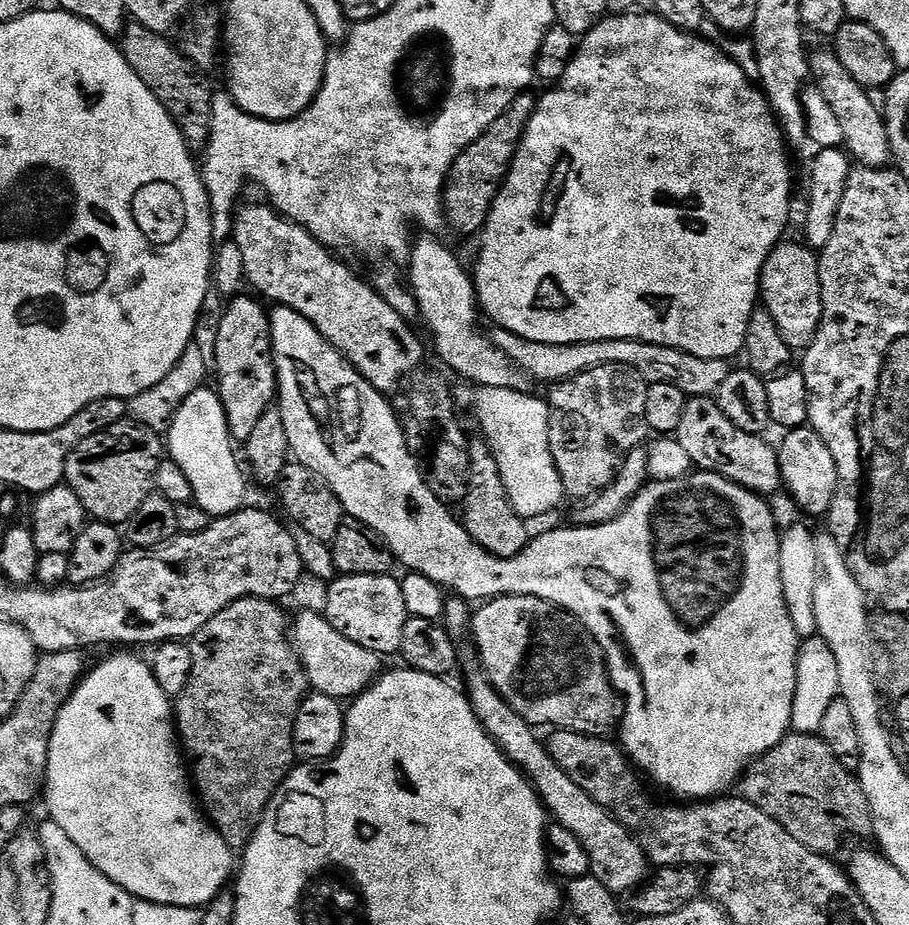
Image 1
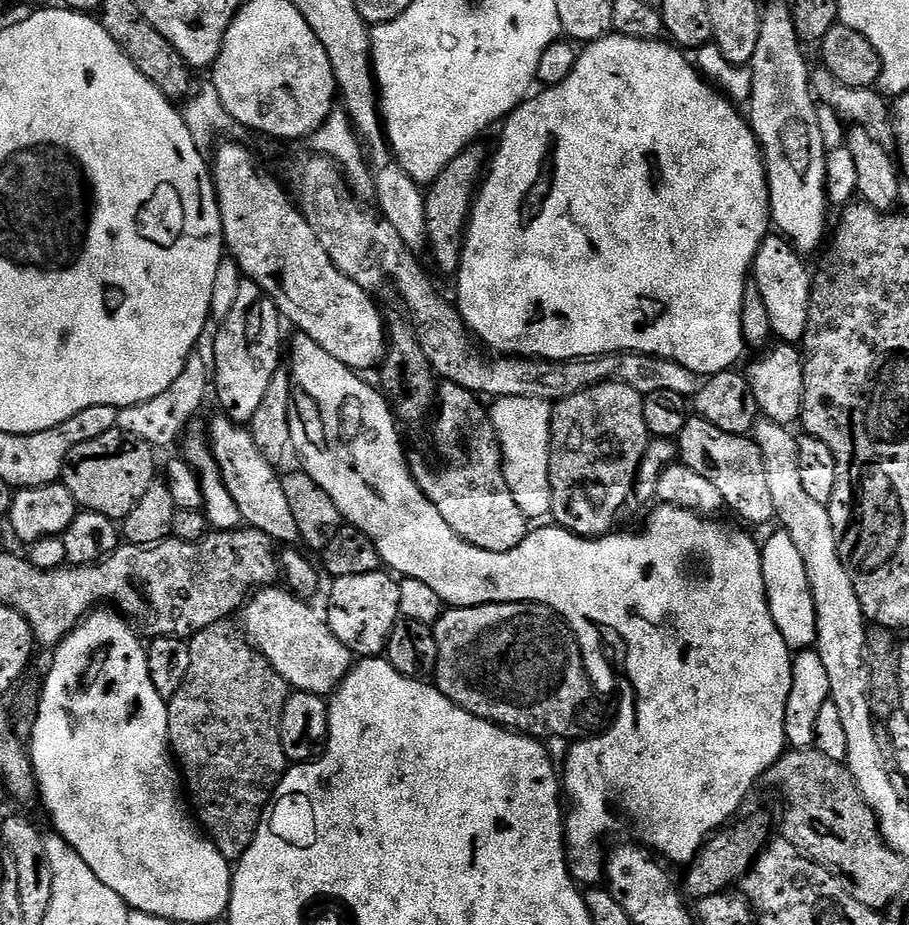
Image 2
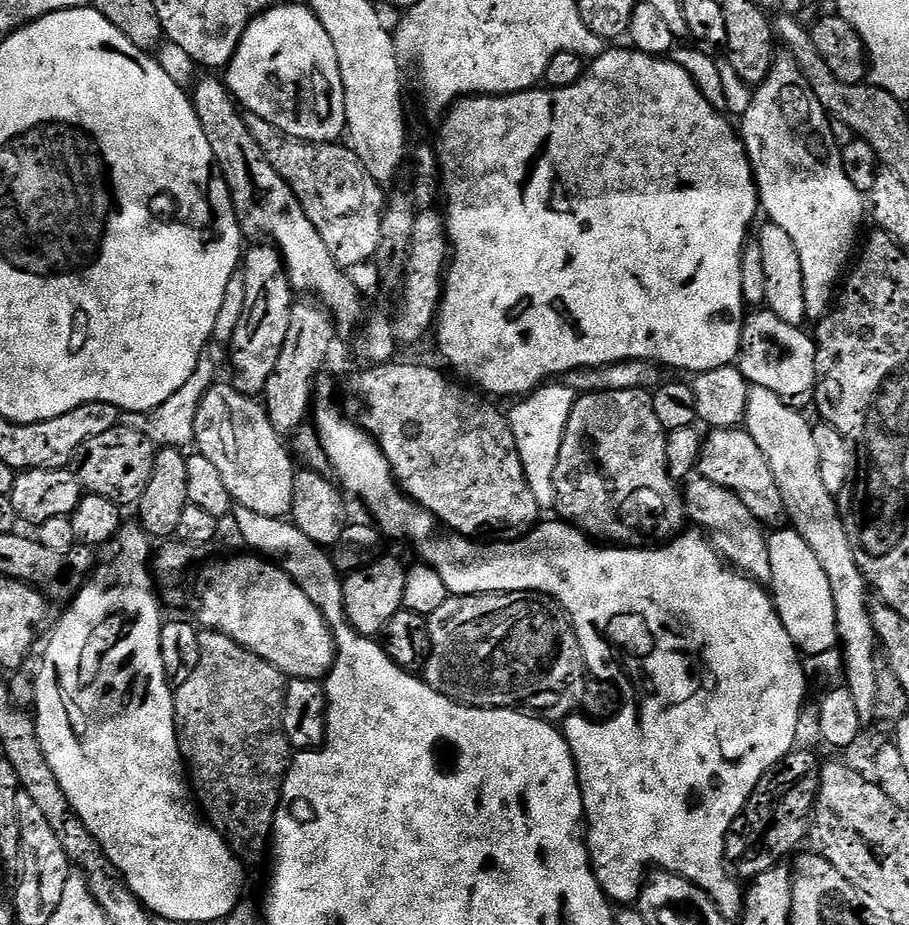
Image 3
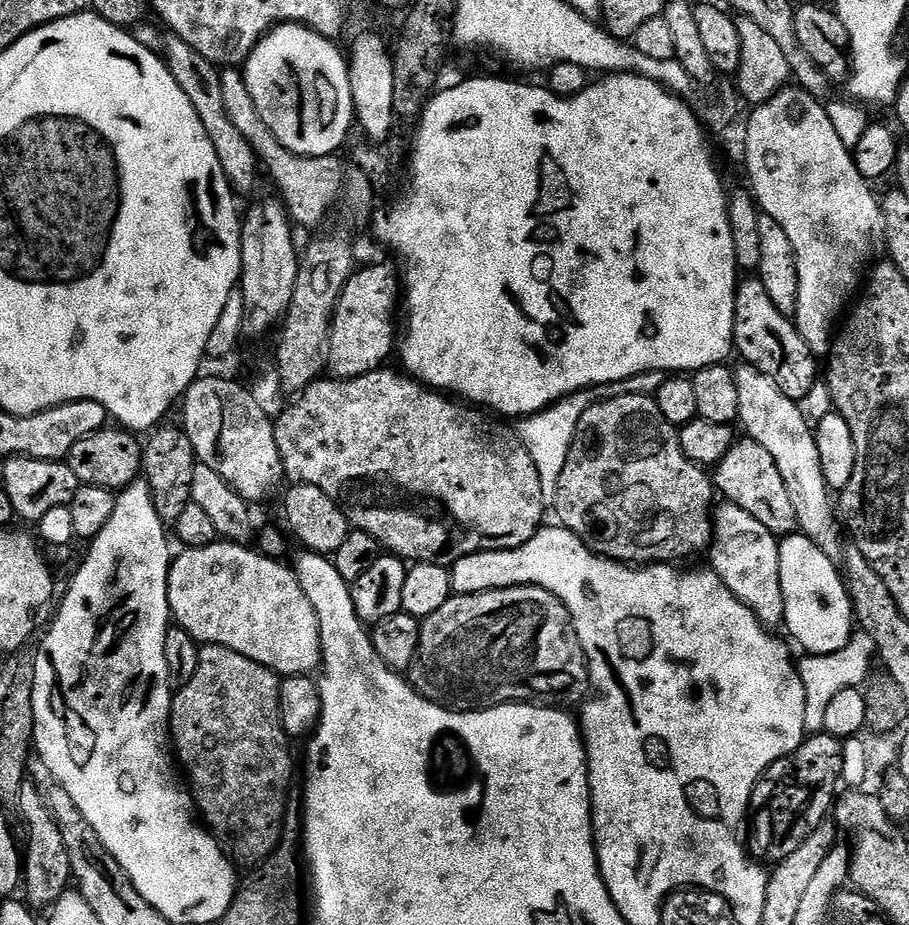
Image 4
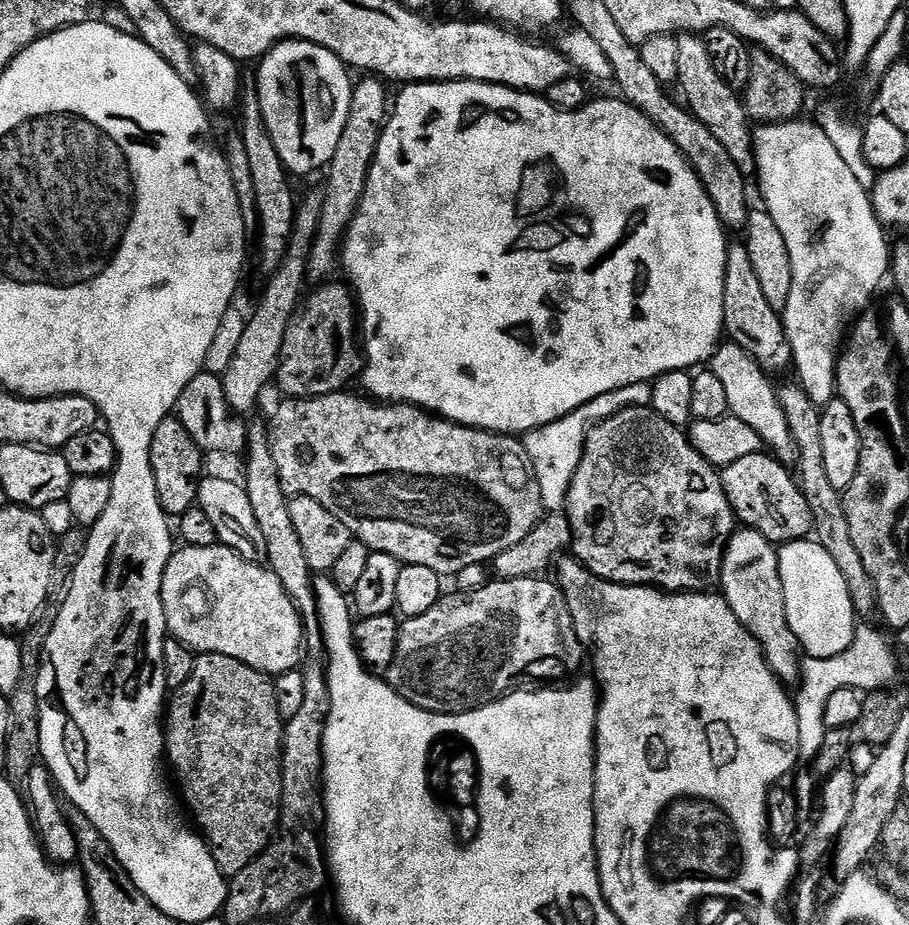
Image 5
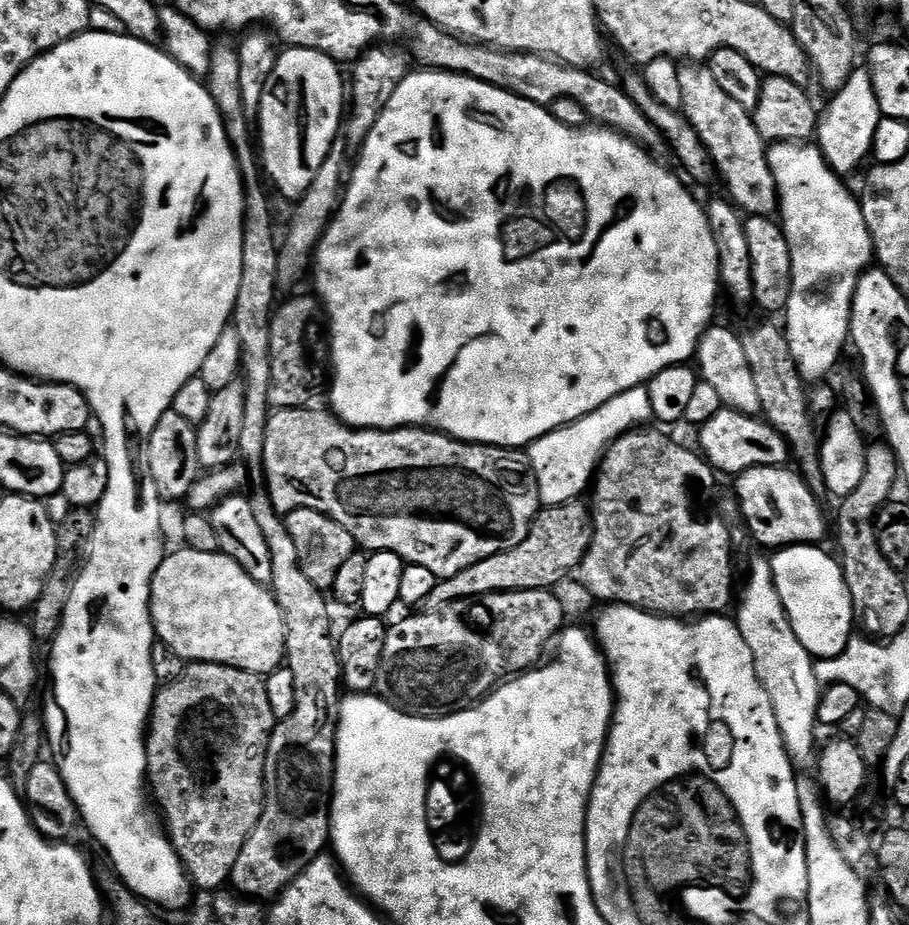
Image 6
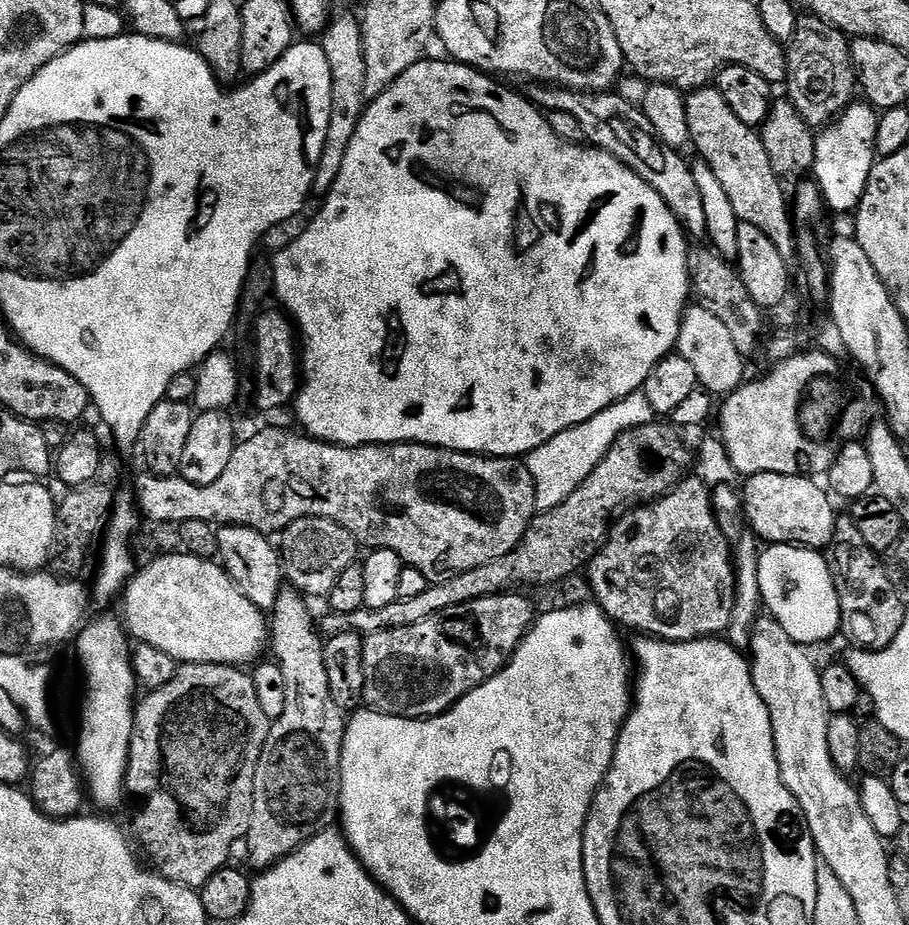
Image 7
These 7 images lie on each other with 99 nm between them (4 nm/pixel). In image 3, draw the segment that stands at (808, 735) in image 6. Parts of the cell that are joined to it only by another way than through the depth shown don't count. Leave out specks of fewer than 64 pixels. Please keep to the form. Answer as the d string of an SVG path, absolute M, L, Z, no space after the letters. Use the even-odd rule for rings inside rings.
M703 478L689 479L684 486L682 499L687 519L691 523L693 520L696 523L693 525L706 533L713 548L721 557L733 569L739 570L743 575L757 582L771 581L768 536L760 521L754 518L754 514L750 514L747 506L730 490Z

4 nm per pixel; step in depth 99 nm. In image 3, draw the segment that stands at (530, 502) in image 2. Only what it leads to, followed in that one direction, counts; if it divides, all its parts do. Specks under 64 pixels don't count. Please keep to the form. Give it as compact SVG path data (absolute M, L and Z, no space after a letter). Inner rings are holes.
M562 384L541 386L535 392L523 397L507 413L512 425L514 442L520 455L520 465L526 482L537 503L541 506L551 505L556 498L554 490L554 466L558 466L558 450L562 450L562 438L570 410L574 406L578 393Z

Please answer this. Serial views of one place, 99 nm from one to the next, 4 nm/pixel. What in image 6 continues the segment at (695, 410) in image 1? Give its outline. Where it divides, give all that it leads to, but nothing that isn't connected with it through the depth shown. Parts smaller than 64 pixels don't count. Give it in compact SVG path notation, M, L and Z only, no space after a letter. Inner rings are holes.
M788 466L751 468L735 477L734 484L736 484L736 500L740 503L740 512L744 515L744 520L748 523L753 538L762 547L779 550L790 548L794 544L816 546L821 543L820 539L824 536L824 512L820 509L821 501L812 493L810 486L804 481L799 471Z

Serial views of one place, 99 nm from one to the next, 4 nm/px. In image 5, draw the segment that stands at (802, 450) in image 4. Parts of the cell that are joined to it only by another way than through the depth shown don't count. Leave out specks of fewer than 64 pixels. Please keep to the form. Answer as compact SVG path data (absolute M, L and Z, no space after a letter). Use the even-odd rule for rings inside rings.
M731 342L721 343L712 355L710 361L710 371L722 382L723 388L726 389L726 402L728 411L733 416L737 416L758 438L764 440L764 448L771 455L775 456L781 464L792 466L796 463L796 443L790 432L790 422L786 420L786 414L780 405L780 398L777 389L772 389L769 373L765 372L757 360L742 346Z

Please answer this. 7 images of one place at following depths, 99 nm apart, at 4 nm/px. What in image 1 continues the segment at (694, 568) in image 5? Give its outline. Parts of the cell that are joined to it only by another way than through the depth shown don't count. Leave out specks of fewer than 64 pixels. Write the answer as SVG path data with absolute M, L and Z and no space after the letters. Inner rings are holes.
M621 364L598 366L594 370L586 370L574 378L551 385L549 392L552 393L546 396L550 454L558 466L565 493L569 497L573 496L576 502L587 501L610 487L616 472L624 465L624 458L649 439L650 429L646 422L648 386L642 374Z

